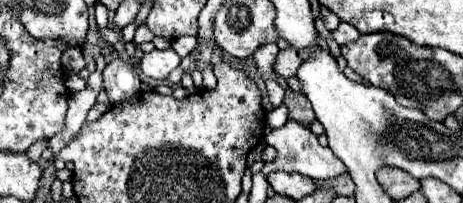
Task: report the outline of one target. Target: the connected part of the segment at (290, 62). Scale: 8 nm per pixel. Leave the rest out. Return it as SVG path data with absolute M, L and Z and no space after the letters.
M280 50L278 58L276 58L276 74L280 74L282 78L290 78L296 76L296 70L300 68L300 62L304 62L304 58L310 58L308 50Z

